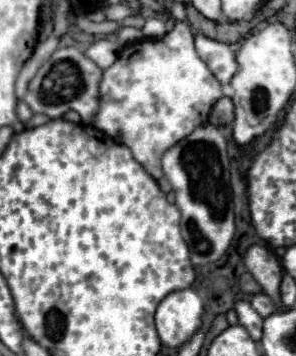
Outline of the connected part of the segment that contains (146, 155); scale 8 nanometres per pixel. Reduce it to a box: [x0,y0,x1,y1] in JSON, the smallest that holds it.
[95,21,223,179]

